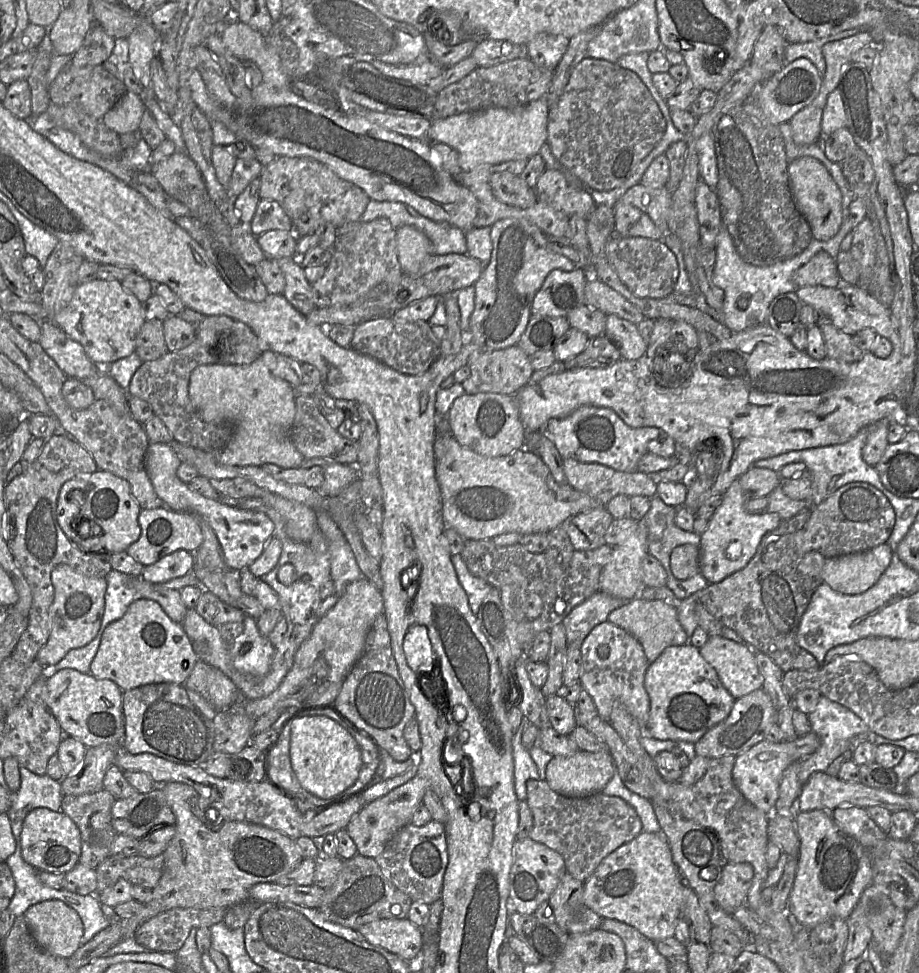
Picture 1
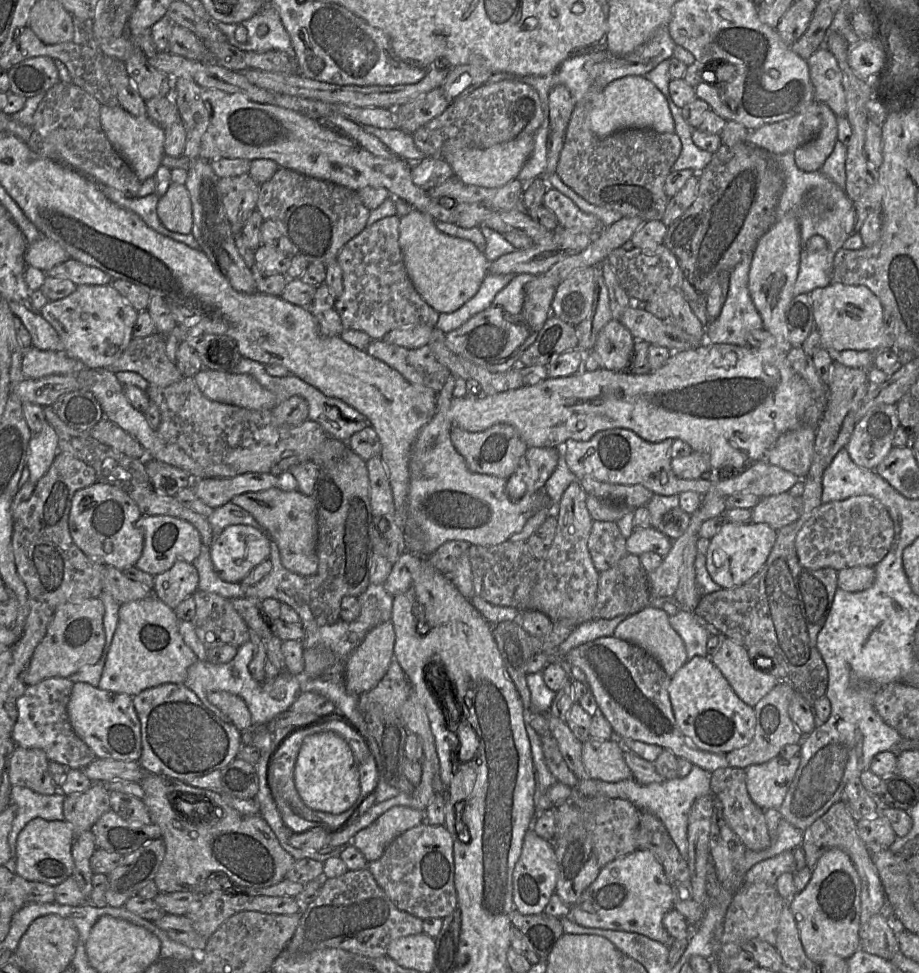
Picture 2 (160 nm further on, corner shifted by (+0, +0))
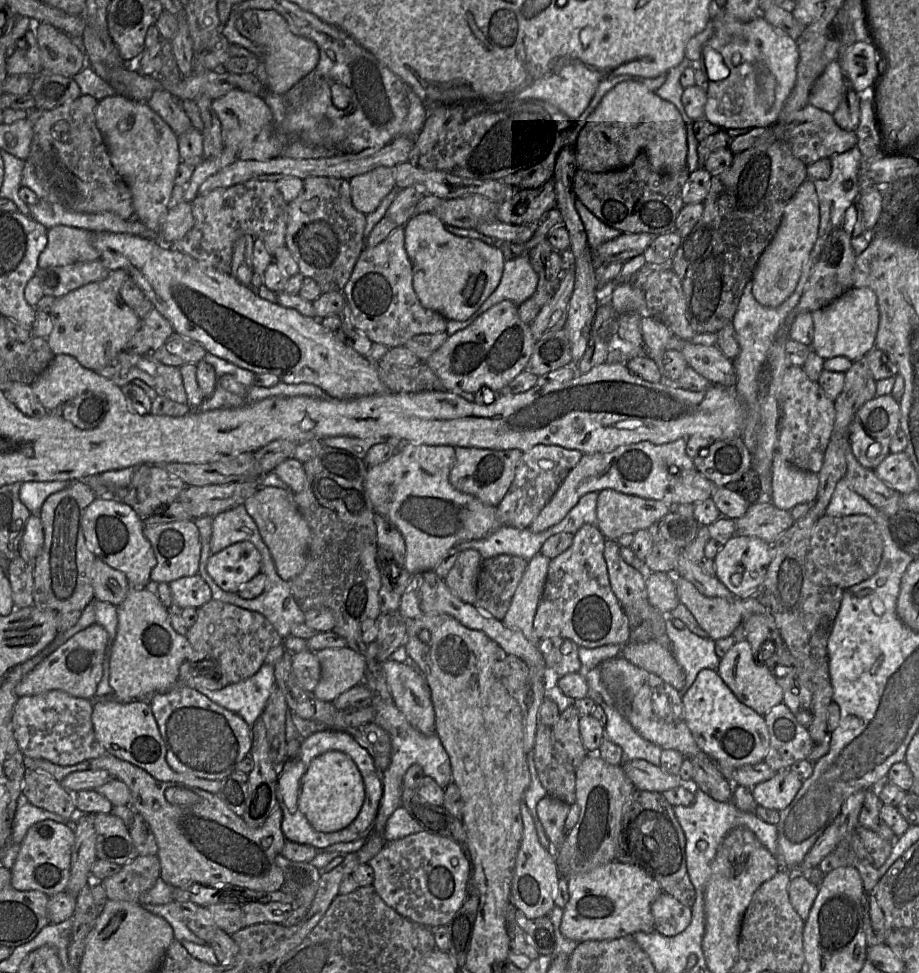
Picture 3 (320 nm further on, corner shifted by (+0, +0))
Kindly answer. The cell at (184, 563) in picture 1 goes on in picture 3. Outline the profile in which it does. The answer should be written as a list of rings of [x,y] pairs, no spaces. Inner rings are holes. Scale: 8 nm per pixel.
[[[200,575],[182,577],[168,583],[175,610],[200,608],[212,600],[211,589]]]

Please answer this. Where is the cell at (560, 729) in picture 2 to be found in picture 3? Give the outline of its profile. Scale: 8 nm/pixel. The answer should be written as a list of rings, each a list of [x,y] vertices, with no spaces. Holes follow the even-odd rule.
[[[588,753],[575,769],[576,803],[580,808],[576,825],[566,834],[554,857],[559,877],[568,879],[576,873],[616,861],[616,849],[621,833],[625,806],[636,790],[621,766],[606,763],[597,753]]]

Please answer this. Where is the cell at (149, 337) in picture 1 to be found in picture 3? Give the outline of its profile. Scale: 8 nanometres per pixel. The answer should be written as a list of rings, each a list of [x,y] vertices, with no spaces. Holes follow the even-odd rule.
[[[120,352],[105,367],[95,371],[118,386],[141,379],[158,395],[178,403],[187,402],[187,394],[179,367],[162,364],[148,354],[138,355]]]

